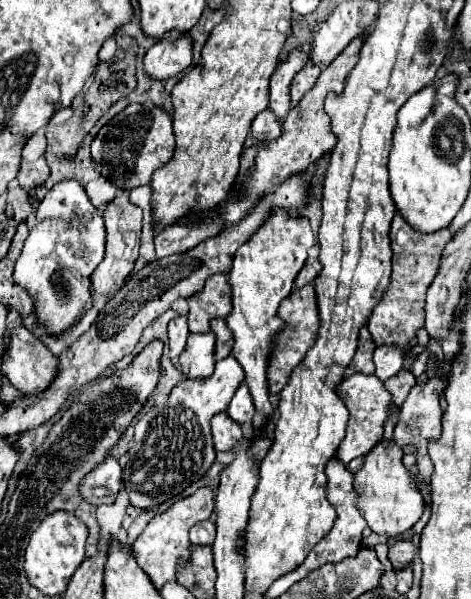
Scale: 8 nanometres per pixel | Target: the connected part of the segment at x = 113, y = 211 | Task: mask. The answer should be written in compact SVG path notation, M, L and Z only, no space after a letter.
M119 190L115 200L107 206L103 212L105 218L105 230L107 230L107 250L103 262L97 266L97 270L91 274L91 298L93 302L109 296L111 292L119 292L125 284L125 278L133 272L135 260L139 256L141 248L141 218L143 212L139 206L133 206L129 202L129 194L125 190Z

